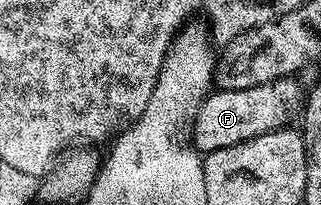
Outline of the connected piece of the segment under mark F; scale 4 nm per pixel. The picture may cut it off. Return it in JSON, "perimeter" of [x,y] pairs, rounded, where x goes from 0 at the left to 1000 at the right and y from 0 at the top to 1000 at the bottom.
{"perimeter":[[[916,371],[850,390],[841,410],[785,420],[773,439],[667,439],[629,493],[617,580],[598,610],[598,683],[620,746],[685,732],[698,712],[735,712],[773,673],[854,644],[882,620],[903,561],[931,541],[947,488],[947,429],[925,410]]]}

